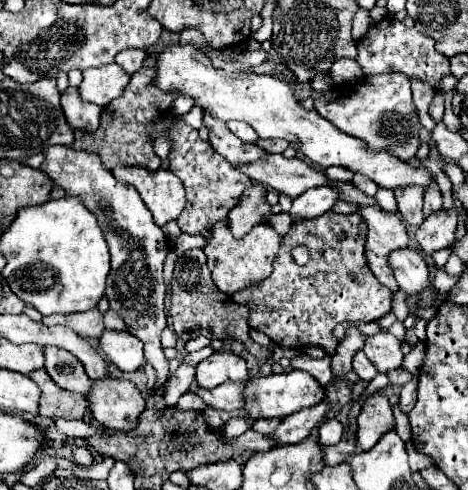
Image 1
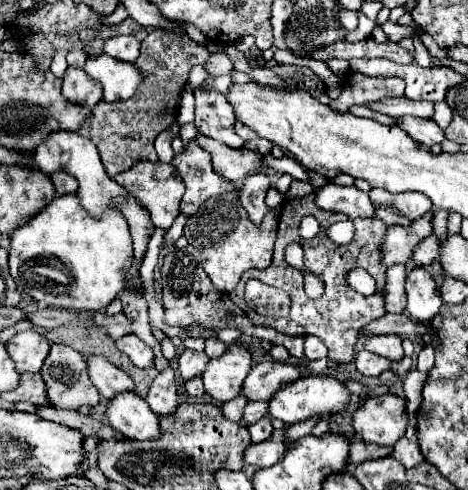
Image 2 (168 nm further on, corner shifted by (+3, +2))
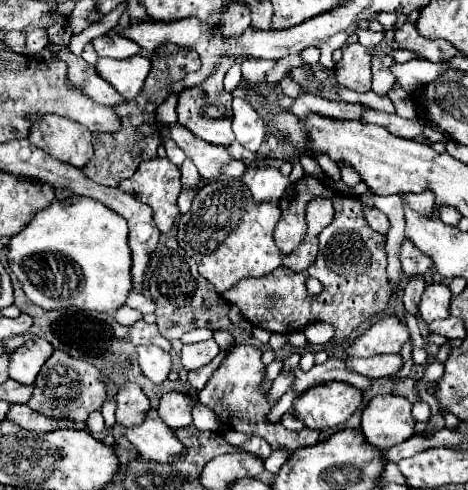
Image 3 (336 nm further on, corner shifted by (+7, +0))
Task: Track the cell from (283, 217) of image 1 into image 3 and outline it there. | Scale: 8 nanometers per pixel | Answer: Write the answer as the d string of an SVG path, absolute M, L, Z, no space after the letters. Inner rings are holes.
M248 167L242 181L248 185L254 201L280 199L290 185L288 177L284 177L276 167Z

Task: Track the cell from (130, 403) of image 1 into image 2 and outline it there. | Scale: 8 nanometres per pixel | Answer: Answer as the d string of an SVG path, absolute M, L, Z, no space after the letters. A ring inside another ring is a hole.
M124 393L108 401L110 425L126 439L158 439L162 435L158 415L136 393Z

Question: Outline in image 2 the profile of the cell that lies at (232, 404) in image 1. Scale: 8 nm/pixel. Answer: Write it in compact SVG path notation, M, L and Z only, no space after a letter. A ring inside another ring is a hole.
M264 361L252 367L248 379L244 381L242 393L248 395L250 401L270 401L280 387L294 383L304 375L306 371L302 369L302 365L282 363L282 361Z

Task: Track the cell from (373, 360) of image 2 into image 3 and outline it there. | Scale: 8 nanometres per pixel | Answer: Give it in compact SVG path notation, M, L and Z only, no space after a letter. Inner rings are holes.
M376 355L376 357L346 357L344 361L354 373L360 373L370 379L390 377L402 367L400 355Z

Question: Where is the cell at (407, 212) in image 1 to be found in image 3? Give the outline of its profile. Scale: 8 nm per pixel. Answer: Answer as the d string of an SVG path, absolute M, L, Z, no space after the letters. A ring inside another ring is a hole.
M430 191L420 193L420 195L412 195L412 193L408 193L408 195L404 195L402 199L406 201L406 205L408 205L410 209L418 211L418 213L424 215L424 217L430 217L430 215L434 213L434 197L432 197Z

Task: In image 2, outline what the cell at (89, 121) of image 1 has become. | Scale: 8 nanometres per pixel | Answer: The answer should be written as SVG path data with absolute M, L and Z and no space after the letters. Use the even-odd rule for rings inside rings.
M68 67L64 73L64 85L62 93L66 99L72 99L74 103L80 103L84 107L94 107L102 99L102 85L86 75L84 69Z

